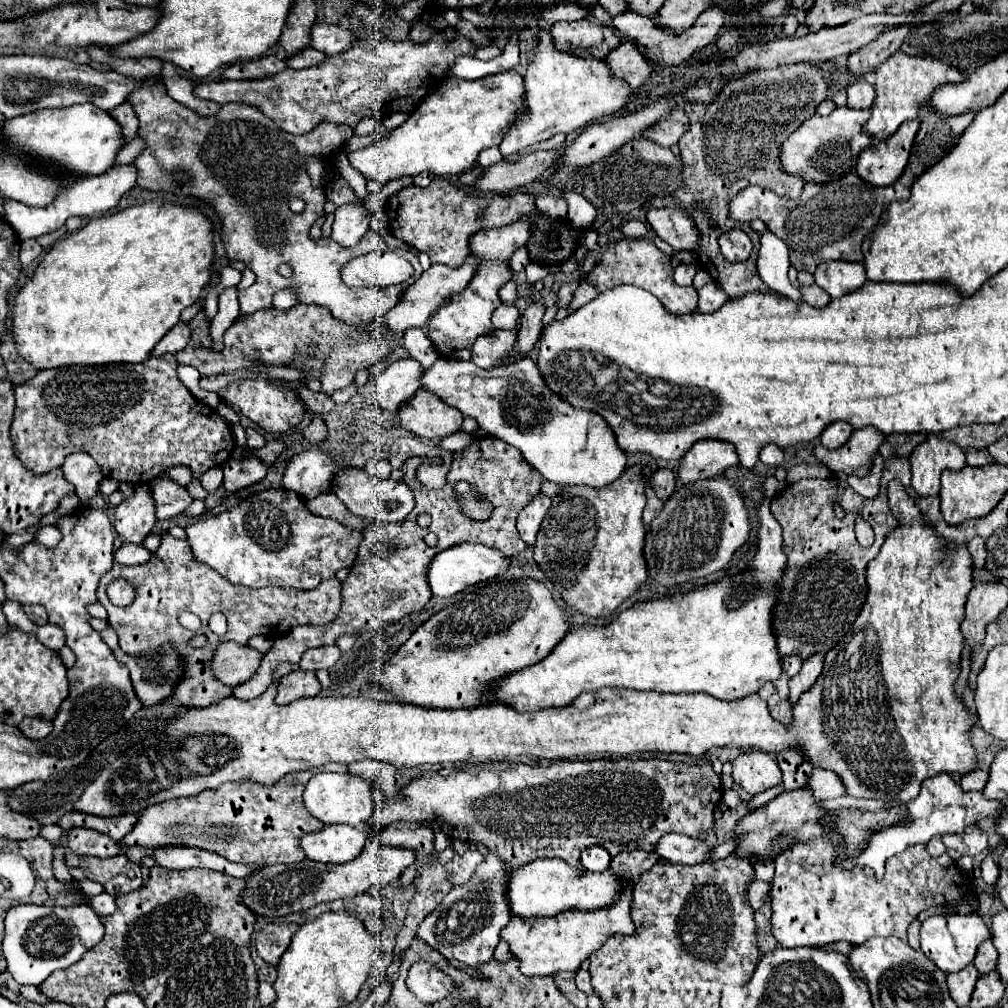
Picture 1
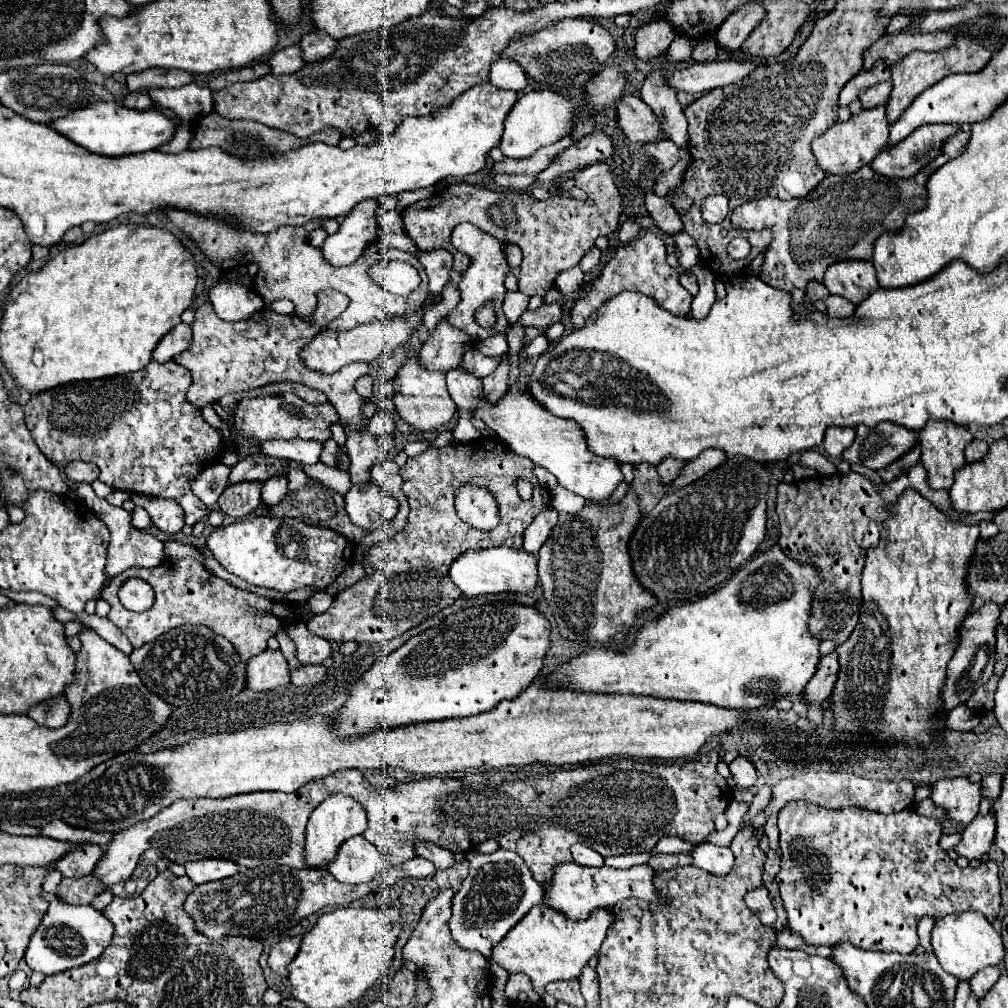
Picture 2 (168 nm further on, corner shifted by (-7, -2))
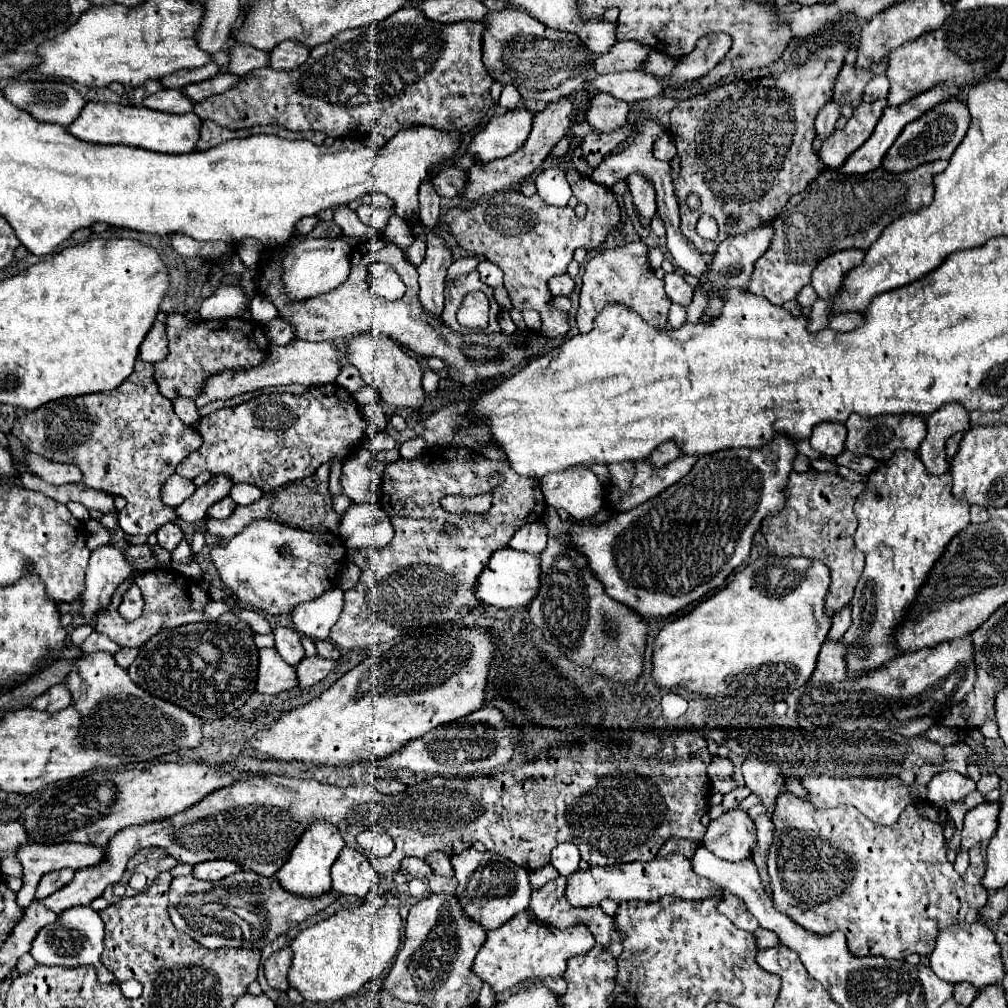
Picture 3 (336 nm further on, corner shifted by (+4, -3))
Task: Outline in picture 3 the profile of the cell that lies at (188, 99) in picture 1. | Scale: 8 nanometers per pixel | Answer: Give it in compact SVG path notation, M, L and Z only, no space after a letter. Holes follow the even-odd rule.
M161 89L159 93L149 95L147 99L143 99L141 105L147 107L147 109L157 109L157 111L167 111L167 113L193 111L191 99L185 97L179 89Z

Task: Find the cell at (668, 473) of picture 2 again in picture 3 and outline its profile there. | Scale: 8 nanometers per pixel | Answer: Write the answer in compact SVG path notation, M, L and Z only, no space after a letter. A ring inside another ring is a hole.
M675 441L663 443L663 445L659 445L659 447L651 453L651 463L653 463L653 467L663 467L663 465L671 463L673 459L677 459L679 455L681 455L681 451L679 451L679 447L675 445Z

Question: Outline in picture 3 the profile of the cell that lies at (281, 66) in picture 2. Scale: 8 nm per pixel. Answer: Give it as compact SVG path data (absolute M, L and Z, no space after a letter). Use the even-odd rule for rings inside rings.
M233 45L229 49L229 63L227 69L229 73L243 77L253 69L265 67L267 65L267 53L249 45Z

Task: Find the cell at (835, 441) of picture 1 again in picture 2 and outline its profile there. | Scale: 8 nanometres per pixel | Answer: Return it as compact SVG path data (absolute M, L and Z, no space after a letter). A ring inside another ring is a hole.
M834 426L834 428L826 430L826 436L824 436L826 454L832 458L838 458L854 442L854 436L856 436L854 428L836 428Z

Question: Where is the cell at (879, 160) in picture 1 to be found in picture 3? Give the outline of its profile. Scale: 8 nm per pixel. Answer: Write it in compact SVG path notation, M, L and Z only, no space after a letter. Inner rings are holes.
M959 97L947 99L939 105L935 105L931 111L927 111L919 119L911 121L901 131L901 135L897 137L897 141L885 155L883 167L889 171L909 171L923 163L931 163L937 159L949 159L953 155L953 151L957 149L957 145L961 143L961 139L965 137L967 129L969 129L969 111L967 111L965 101Z

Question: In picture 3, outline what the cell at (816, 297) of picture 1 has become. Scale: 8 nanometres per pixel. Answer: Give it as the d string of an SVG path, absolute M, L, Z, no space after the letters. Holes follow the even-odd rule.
M837 313L829 319L829 327L837 333L847 333L863 325L863 315L861 313Z

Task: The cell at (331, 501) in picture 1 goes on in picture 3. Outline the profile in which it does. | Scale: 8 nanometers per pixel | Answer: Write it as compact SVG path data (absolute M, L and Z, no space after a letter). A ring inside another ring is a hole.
M325 463L325 465L317 467L317 471L303 481L295 481L295 483L287 483L283 487L277 487L275 491L271 491L269 495L263 495L259 501L255 501L251 505L245 505L245 507L239 505L235 509L235 513L231 515L231 519L225 519L225 521L207 519L205 531L215 535L217 539L227 539L227 537L233 537L233 531L241 531L253 519L273 519L277 523L285 523L289 527L297 527L297 529L305 529L305 531L335 533L339 527L339 519L337 519L335 511L331 509L331 495L327 491L329 473L331 473L331 465Z

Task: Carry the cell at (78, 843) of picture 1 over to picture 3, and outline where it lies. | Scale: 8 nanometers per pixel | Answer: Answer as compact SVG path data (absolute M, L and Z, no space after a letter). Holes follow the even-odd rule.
M63 869L63 871L51 871L51 873L43 875L43 879L37 885L35 899L43 899L43 897L59 891L61 887L65 887L73 879L73 873L75 871L71 871L71 869Z

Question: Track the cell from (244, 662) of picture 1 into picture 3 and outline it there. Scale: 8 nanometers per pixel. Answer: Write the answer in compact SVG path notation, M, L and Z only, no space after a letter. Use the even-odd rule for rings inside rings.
M275 647L259 651L259 675L257 675L259 693L277 695L297 685L299 681L295 675L295 667L285 663L283 657L275 651Z

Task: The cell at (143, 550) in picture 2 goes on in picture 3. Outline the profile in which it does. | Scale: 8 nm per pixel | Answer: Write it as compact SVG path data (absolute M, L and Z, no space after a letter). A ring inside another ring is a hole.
M103 545L99 549L95 549L91 553L91 559L89 559L89 567L87 567L87 573L85 573L85 591L81 595L81 617L85 619L93 619L99 611L107 609L109 603L111 603L111 597L115 593L115 589L127 579L133 575L131 571L133 567L123 559L123 553L119 549L115 549L113 545Z

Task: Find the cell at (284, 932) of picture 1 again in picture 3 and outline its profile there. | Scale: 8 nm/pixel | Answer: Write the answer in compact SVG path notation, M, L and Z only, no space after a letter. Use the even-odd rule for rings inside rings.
M283 947L265 961L265 977L269 987L277 991L289 991L291 985L287 979L287 971L291 967L291 959L293 959L293 951L289 947Z

